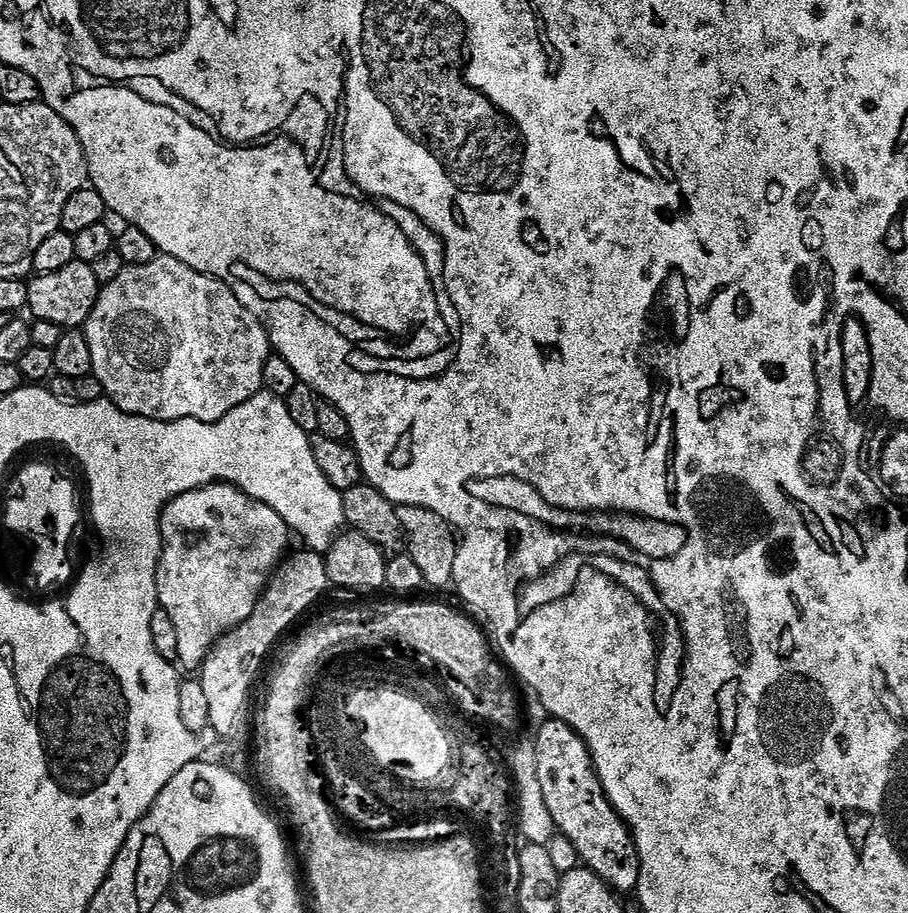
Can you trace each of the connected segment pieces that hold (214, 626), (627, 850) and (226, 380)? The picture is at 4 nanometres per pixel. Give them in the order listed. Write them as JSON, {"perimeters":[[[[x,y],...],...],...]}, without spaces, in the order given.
{"perimeters":[[[[207,484],[205,487],[195,488],[194,491],[187,491],[186,494],[176,496],[165,506],[164,513],[160,515],[162,555],[160,563],[156,565],[156,598],[163,612],[170,614],[178,621],[180,630],[180,658],[178,664],[181,669],[183,669],[182,667],[193,668],[193,670],[203,668],[204,660],[210,654],[212,647],[226,633],[232,632],[242,622],[246,622],[246,618],[250,618],[254,606],[263,596],[264,590],[268,586],[268,581],[272,578],[272,573],[276,571],[278,565],[285,559],[286,553],[289,551],[288,536],[290,537],[290,529],[286,526],[284,519],[272,507],[253,500],[252,497],[246,495],[240,488],[236,488],[232,484]]],[[[551,718],[545,721],[536,736],[534,751],[538,762],[538,784],[542,786],[542,798],[546,798],[546,810],[550,810],[550,818],[554,818],[557,833],[567,836],[578,854],[581,865],[593,871],[612,891],[616,894],[635,893],[640,881],[638,850],[632,841],[632,832],[602,790],[602,782],[598,778],[595,766],[592,765],[592,755],[586,742],[566,722]]],[[[163,254],[157,255],[154,262],[146,262],[146,266],[125,266],[122,274],[114,278],[114,282],[103,285],[98,302],[82,330],[86,334],[86,342],[90,342],[90,354],[94,358],[92,375],[98,378],[98,382],[102,382],[105,397],[126,414],[151,420],[197,420],[207,424],[218,423],[222,418],[226,418],[226,414],[230,414],[230,410],[242,406],[242,402],[250,402],[258,393],[265,391],[266,362],[274,354],[268,332],[262,326],[262,322],[254,318],[254,314],[250,314],[250,310],[246,310],[242,302],[238,302],[234,290],[225,280],[194,270],[186,266],[186,262],[178,262],[178,258],[170,258]]]]}

